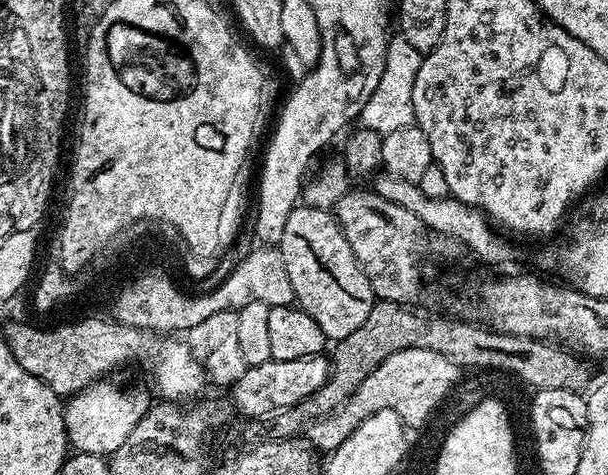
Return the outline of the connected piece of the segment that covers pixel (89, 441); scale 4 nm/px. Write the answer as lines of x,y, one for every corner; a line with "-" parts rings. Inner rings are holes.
109,379
97,381
94,385
80,389
64,402
65,434
69,436
69,444
76,452
108,458
109,454
119,451
119,447
126,441
127,435
131,435
135,423
139,423
139,419
143,419
143,415
149,410
151,398
143,390
120,389
119,386
112,385
111,382
112,380

